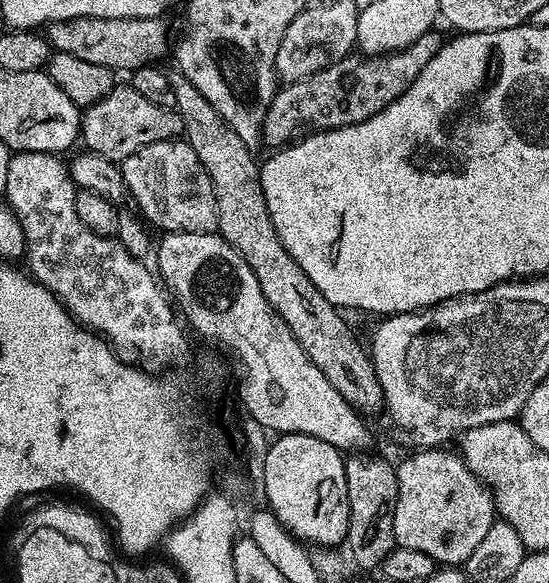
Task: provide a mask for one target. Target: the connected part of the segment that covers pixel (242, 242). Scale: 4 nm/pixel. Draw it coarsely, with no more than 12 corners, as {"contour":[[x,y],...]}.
{"contour":[[184,74],[183,137],[302,352],[357,412],[384,404],[369,353],[286,252],[260,166]]}

